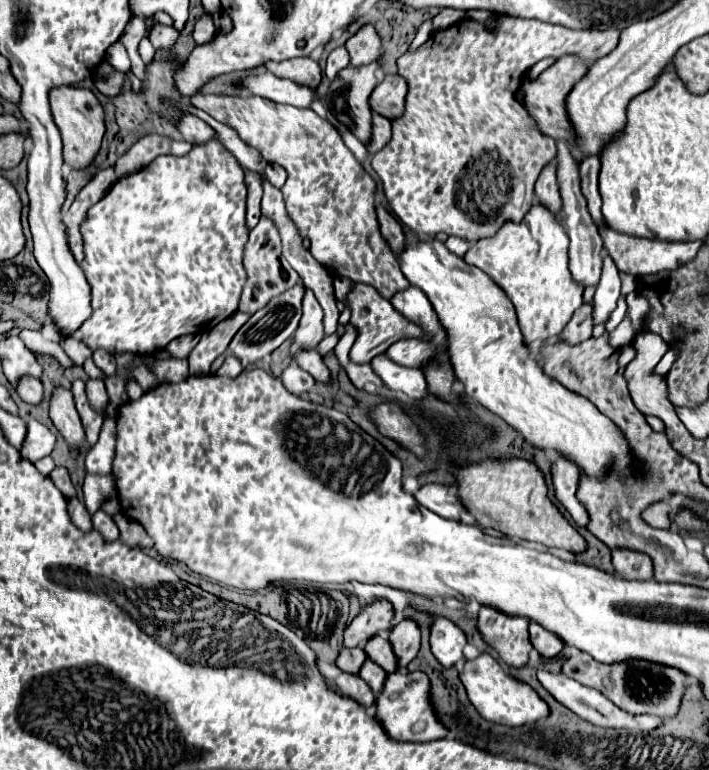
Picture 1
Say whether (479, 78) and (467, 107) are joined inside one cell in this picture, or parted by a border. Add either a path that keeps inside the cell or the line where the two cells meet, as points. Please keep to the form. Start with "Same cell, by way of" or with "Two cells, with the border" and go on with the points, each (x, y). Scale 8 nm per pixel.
Same cell, by way of (466, 106)

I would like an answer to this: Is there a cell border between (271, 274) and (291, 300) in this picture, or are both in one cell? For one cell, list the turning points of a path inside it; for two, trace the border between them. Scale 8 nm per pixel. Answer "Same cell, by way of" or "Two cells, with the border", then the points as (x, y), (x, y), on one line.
Two cells, with the border (250, 317), (257, 310), (264, 308), (273, 298), (280, 296), (289, 288), (294, 288), (296, 285), (301, 284)

